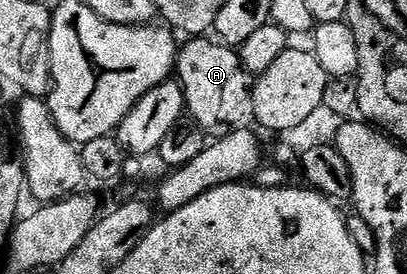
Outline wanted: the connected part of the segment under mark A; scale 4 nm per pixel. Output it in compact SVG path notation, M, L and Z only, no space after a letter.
M192 38L187 43L179 49L174 69L175 79L184 92L187 115L192 115L197 126L212 138L228 136L245 127L252 116L254 77L244 68L239 51L215 38Z

